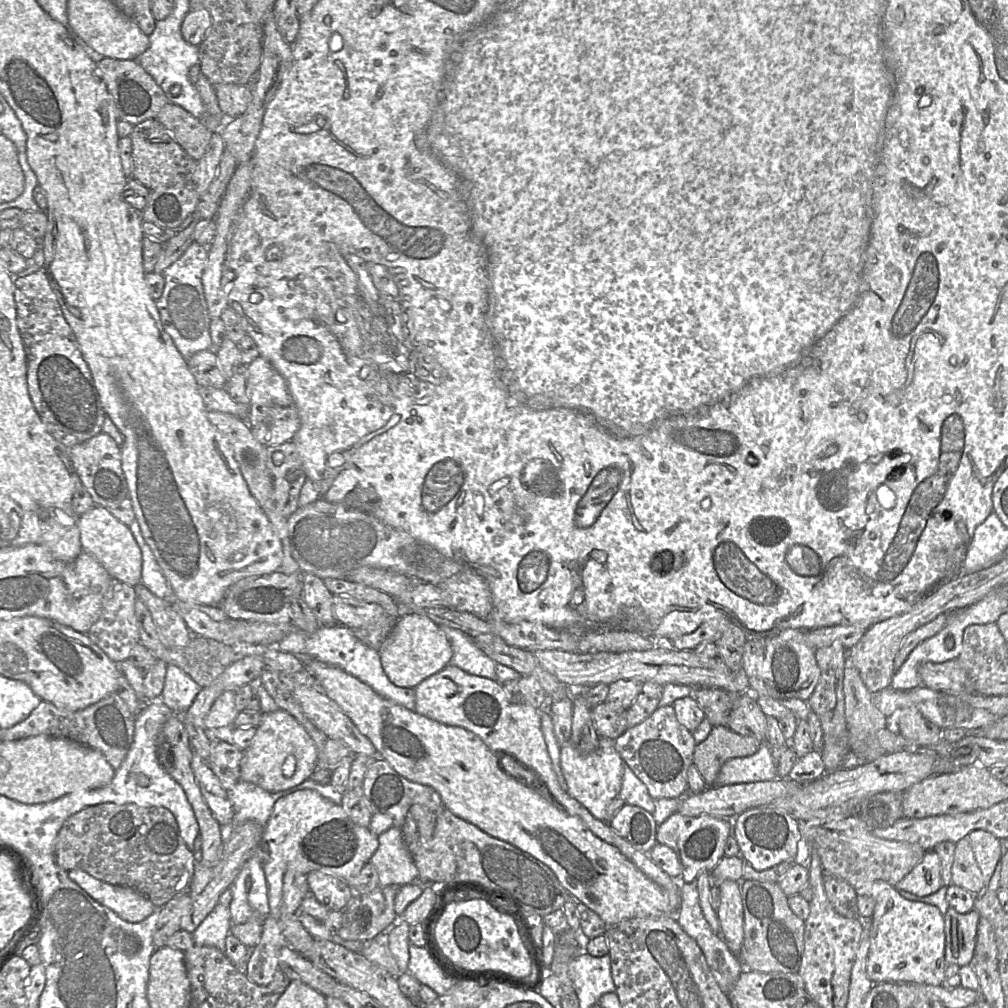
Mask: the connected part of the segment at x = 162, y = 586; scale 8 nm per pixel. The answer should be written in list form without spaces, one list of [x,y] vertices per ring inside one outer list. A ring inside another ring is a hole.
[[[137,519],[129,527],[142,554],[141,583],[158,598],[176,599],[169,582],[164,577],[161,568],[155,560],[153,552],[144,540]]]

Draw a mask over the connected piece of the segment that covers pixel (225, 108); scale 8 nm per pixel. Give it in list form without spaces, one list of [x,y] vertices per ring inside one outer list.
[[[223,83],[215,85],[214,90],[222,112],[230,119],[242,115],[253,97],[252,87],[246,85]]]

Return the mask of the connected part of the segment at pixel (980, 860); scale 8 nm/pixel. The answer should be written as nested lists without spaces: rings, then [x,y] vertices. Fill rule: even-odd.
[[[974,830],[968,837],[985,883],[975,896],[982,896],[988,891],[990,879],[1002,857],[1002,840],[986,830]]]

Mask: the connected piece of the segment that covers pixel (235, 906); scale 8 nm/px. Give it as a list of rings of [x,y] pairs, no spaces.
[[[258,857],[254,864],[244,864],[229,888],[232,892],[232,898],[228,907],[230,911],[231,925],[243,924],[253,915],[259,916],[262,920],[268,916],[269,905],[267,884],[263,868]]]

